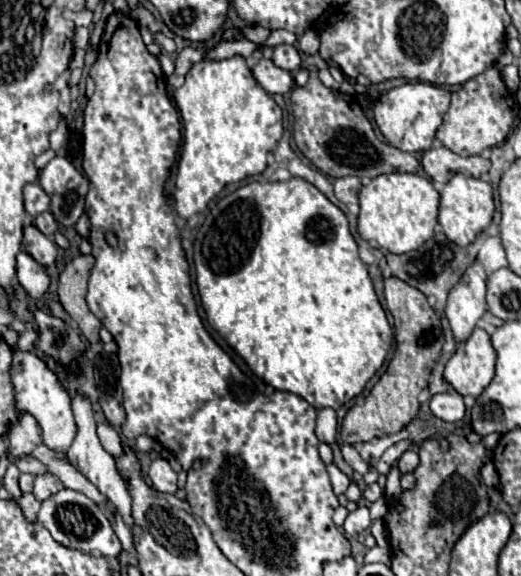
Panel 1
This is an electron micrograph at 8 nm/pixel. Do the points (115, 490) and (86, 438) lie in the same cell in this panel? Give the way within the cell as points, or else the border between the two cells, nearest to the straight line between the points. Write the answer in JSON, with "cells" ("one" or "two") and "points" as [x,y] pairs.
{"cells":"one","points":[[93,445]]}

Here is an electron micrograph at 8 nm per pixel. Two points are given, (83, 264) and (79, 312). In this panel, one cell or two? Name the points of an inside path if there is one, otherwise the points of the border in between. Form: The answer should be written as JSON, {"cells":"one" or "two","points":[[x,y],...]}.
{"cells":"one","points":[[73,288]]}

